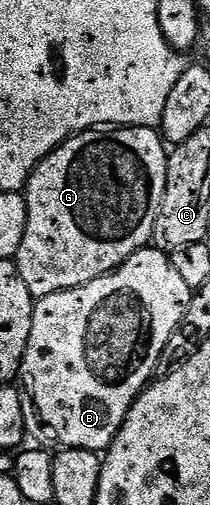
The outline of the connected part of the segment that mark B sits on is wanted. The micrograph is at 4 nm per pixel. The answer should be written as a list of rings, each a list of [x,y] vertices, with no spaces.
[[[154,246],[141,248],[135,252],[125,264],[121,264],[114,272],[107,272],[105,276],[100,276],[92,280],[89,284],[83,284],[77,288],[71,288],[65,292],[55,292],[49,296],[41,296],[35,301],[34,322],[30,326],[30,338],[26,346],[24,361],[20,367],[18,377],[19,383],[24,383],[22,387],[22,396],[29,405],[33,404],[36,408],[25,406],[22,410],[22,418],[25,422],[25,430],[29,437],[32,436],[37,445],[47,446],[52,450],[63,450],[65,448],[81,448],[90,450],[97,454],[103,454],[108,451],[108,447],[116,441],[118,430],[130,410],[130,406],[140,396],[140,393],[148,387],[150,381],[157,375],[156,367],[160,364],[160,359],[164,356],[164,351],[168,348],[168,343],[172,340],[172,335],[179,330],[180,324],[185,323],[188,315],[188,307],[192,301],[193,289],[182,282],[178,275],[178,270],[174,270],[171,259],[165,253],[159,252]]]

